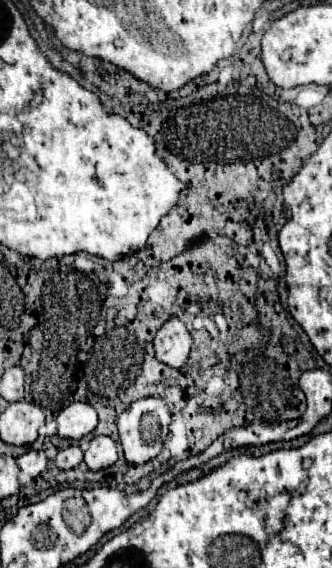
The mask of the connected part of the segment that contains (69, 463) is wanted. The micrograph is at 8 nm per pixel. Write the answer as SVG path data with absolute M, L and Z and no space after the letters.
M71 445L67 449L61 449L55 457L55 463L59 469L73 469L83 461L83 451L79 449L79 445Z

